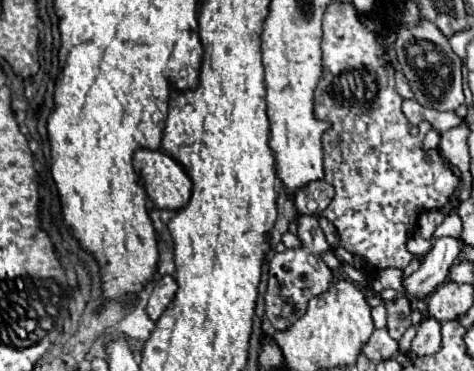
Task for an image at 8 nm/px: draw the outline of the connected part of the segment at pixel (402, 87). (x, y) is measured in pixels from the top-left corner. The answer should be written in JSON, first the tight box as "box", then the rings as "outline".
{"box":[394,67,414,99],"outline":[[[394,67],[394,81],[396,81],[396,91],[398,91],[400,97],[404,97],[404,99],[412,99],[412,97],[414,97],[414,95],[410,95],[410,87],[408,87],[408,83],[406,83],[406,77],[404,77],[402,71],[396,69],[396,67]]]}

